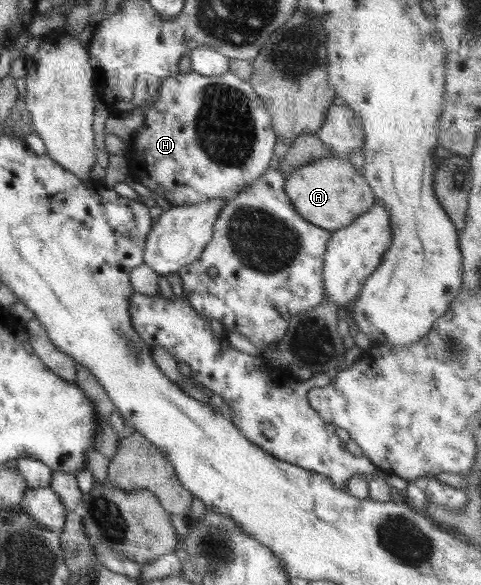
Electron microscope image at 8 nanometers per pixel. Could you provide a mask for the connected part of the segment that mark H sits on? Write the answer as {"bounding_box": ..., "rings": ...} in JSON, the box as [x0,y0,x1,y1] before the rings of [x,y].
{"bounding_box":[126,70,278,206],"rings":[[[229,70],[218,76],[204,76],[194,71],[188,73],[179,72],[176,76],[168,77],[162,81],[157,96],[158,100],[152,102],[152,106],[147,109],[144,122],[136,131],[136,146],[128,146],[138,156],[136,154],[134,156],[128,155],[126,159],[128,160],[129,174],[137,182],[140,182],[142,186],[152,190],[156,196],[164,198],[171,206],[184,206],[184,204],[190,206],[216,198],[228,198],[229,201],[252,184],[254,180],[258,180],[270,168],[269,163],[274,156],[274,147],[278,140],[272,128],[272,116],[270,116],[268,108],[264,106],[264,100],[256,94],[256,90],[254,90],[249,81],[238,78]]]}

